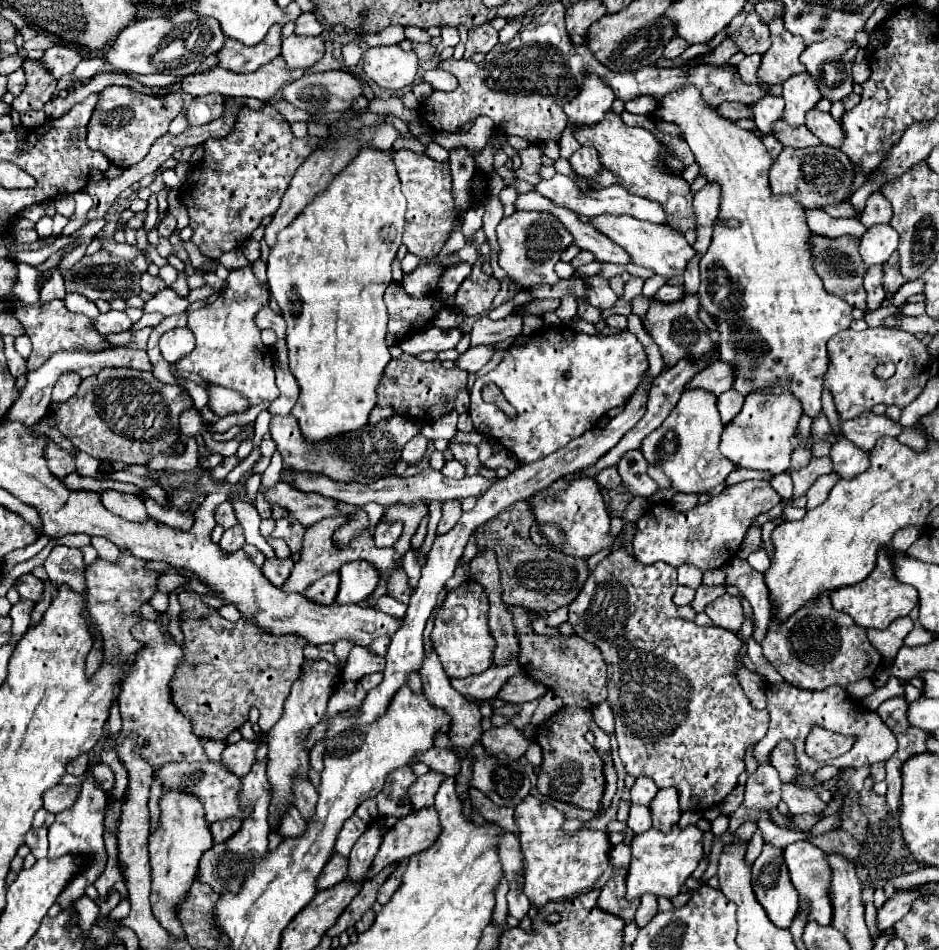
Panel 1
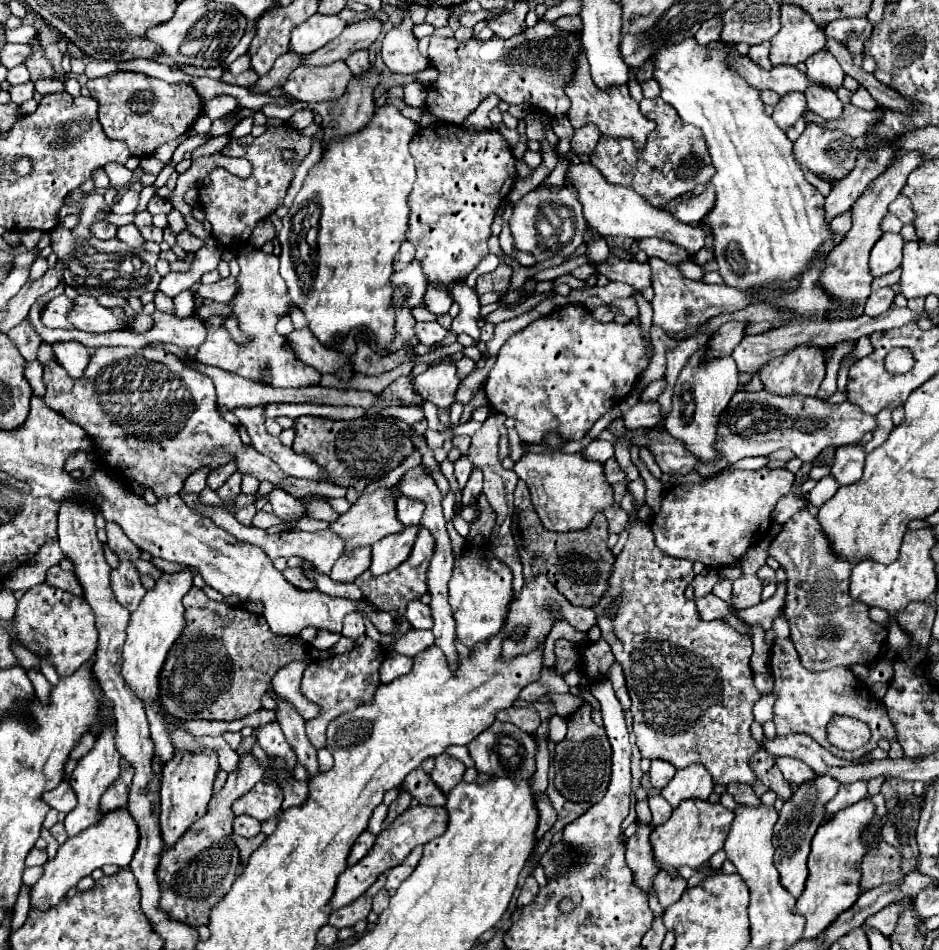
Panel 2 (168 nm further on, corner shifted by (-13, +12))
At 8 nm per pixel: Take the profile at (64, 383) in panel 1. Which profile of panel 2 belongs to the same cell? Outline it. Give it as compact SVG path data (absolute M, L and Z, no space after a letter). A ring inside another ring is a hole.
M54 342L52 344L56 362L68 372L70 378L78 380L90 362L90 348L80 342Z

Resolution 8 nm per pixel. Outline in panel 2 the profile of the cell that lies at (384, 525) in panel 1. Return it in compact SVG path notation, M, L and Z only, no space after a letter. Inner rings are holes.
M400 496L396 500L396 516L404 526L412 526L418 524L424 512L424 504L420 504L420 500L416 498L408 498L408 496Z

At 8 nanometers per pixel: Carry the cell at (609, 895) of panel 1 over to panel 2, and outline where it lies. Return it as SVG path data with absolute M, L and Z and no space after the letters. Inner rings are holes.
M638 826L636 834L626 840L626 864L634 874L634 886L642 892L652 890L652 882L658 872L652 856L652 846L648 840L650 832L650 826Z

